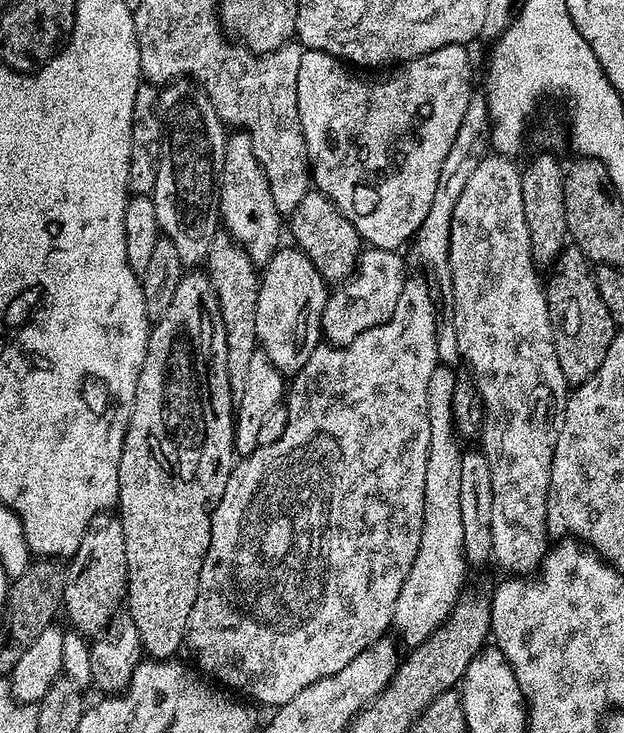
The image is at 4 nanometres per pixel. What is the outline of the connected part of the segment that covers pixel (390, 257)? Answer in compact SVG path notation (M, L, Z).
M365 247L355 261L356 273L345 284L333 287L328 293L326 310L322 310L323 339L333 346L349 344L366 330L382 326L394 314L394 306L402 295L406 279L404 260L399 251L391 248Z

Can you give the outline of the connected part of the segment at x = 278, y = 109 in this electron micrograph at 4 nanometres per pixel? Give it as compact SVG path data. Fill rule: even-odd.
M299 42L284 44L278 50L258 57L258 62L262 62L262 70L244 70L244 74L216 76L214 80L195 80L208 95L218 118L224 121L225 125L250 134L250 142L254 144L254 158L258 158L262 174L266 174L266 182L270 182L270 195L277 202L295 202L306 198L314 184L310 175L306 138L302 134L302 122L298 118L298 70L302 67L302 54L305 51L304 45Z

